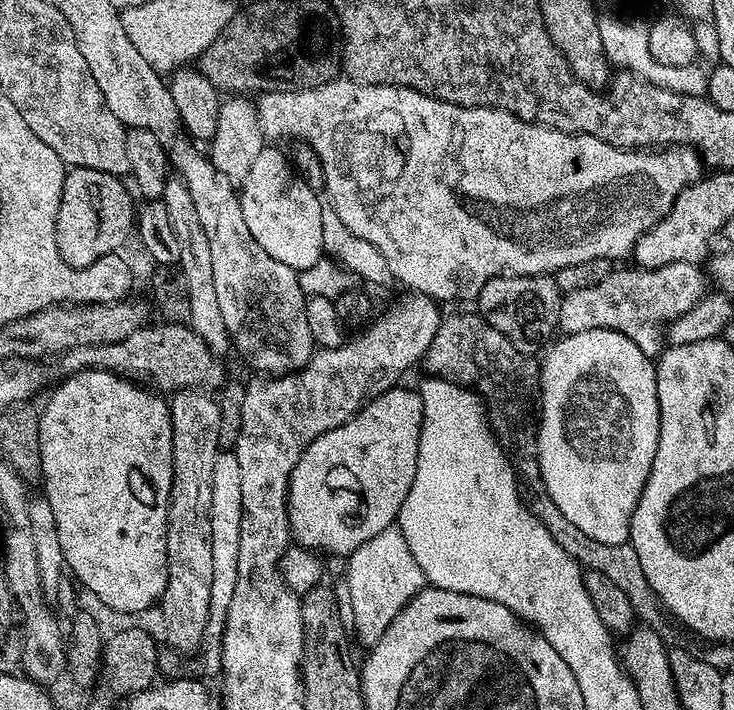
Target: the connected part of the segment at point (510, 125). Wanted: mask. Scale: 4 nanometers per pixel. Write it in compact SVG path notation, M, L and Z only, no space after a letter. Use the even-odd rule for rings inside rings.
M337 78L326 82L322 86L301 88L299 92L265 92L255 101L255 106L262 130L269 141L280 142L276 140L297 139L296 141L304 141L315 150L322 162L322 170L324 171L323 191L332 199L334 210L338 210L338 218L342 218L342 223L349 230L354 230L354 234L358 234L358 238L366 238L366 242L370 242L370 246L374 246L374 250L378 250L378 254L382 254L382 258L386 258L386 266L390 266L393 281L399 282L401 280L406 286L405 289L421 292L424 296L431 296L437 302L445 302L444 300L475 301L482 290L482 286L486 286L486 282L494 279L495 276L542 276L545 274L554 274L562 266L574 266L574 262L590 262L590 258L606 258L613 262L619 261L619 256L624 256L627 252L629 255L635 249L638 238L643 232L650 230L672 209L674 202L678 198L678 194L682 194L684 188L689 188L690 185L695 184L702 176L702 171L700 172L702 157L699 151L691 146L664 146L659 150L615 148L606 142L602 142L602 138L594 138L581 132L563 132L557 128L547 128L541 124L531 124L501 108L463 108L457 104L436 100L432 96L416 92L413 88L401 88L398 84L363 84L357 80Z

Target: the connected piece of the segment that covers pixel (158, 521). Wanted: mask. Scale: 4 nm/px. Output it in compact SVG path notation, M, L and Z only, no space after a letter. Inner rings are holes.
M86 368L82 372L73 372L63 377L64 381L51 389L52 397L42 404L40 413L40 476L44 480L44 496L48 499L48 508L52 511L52 520L56 523L55 547L62 550L64 562L69 573L76 575L85 593L94 595L118 611L144 610L155 605L166 590L168 577L168 503L172 489L172 423L170 422L169 401L163 395L141 386L125 376L116 376L113 372Z

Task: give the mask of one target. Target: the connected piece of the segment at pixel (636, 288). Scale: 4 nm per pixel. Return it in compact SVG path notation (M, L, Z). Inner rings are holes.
M670 262L670 266L657 268L631 267L617 267L609 276L602 278L598 286L567 293L560 301L559 331L567 334L578 330L598 330L599 328L618 330L626 334L626 338L630 338L642 350L642 354L653 358L659 357L666 344L666 325L677 320L682 314L686 314L686 310L693 308L706 295L706 287L704 288L706 276L697 265L686 262Z

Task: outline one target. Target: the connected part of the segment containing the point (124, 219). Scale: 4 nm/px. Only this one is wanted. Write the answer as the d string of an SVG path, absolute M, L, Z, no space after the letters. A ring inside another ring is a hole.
M69 167L65 171L60 202L54 208L54 239L60 256L70 267L85 268L104 256L119 253L128 235L133 235L133 193L124 183L121 177L102 170Z

